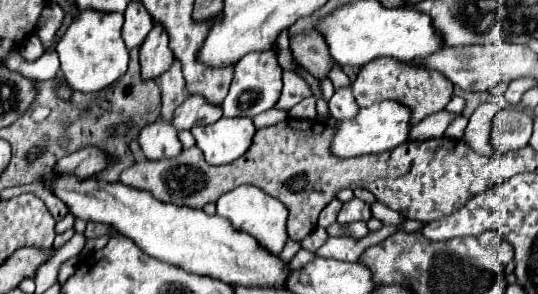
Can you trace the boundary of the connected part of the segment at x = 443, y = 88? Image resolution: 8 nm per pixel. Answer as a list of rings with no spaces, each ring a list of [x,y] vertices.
[[[381,57],[381,61],[371,61],[369,65],[363,65],[363,69],[359,71],[351,89],[361,107],[369,107],[369,105],[385,101],[385,99],[391,99],[391,101],[397,101],[397,103],[409,107],[411,109],[409,125],[415,125],[421,119],[425,119],[427,115],[445,109],[445,105],[449,103],[449,99],[453,95],[453,83],[449,83],[447,77],[441,75],[439,71],[429,71],[429,69],[415,67],[415,65],[401,65],[401,63],[389,61],[385,57]]]

